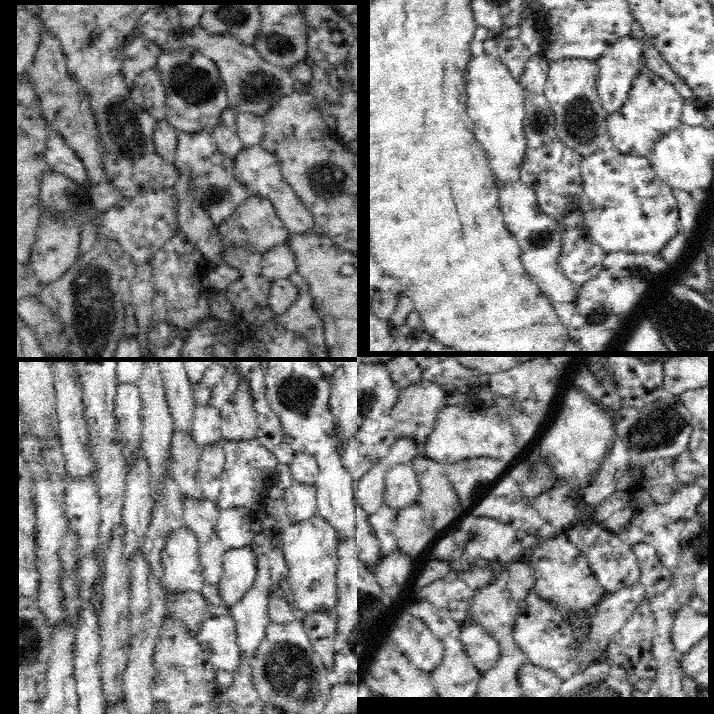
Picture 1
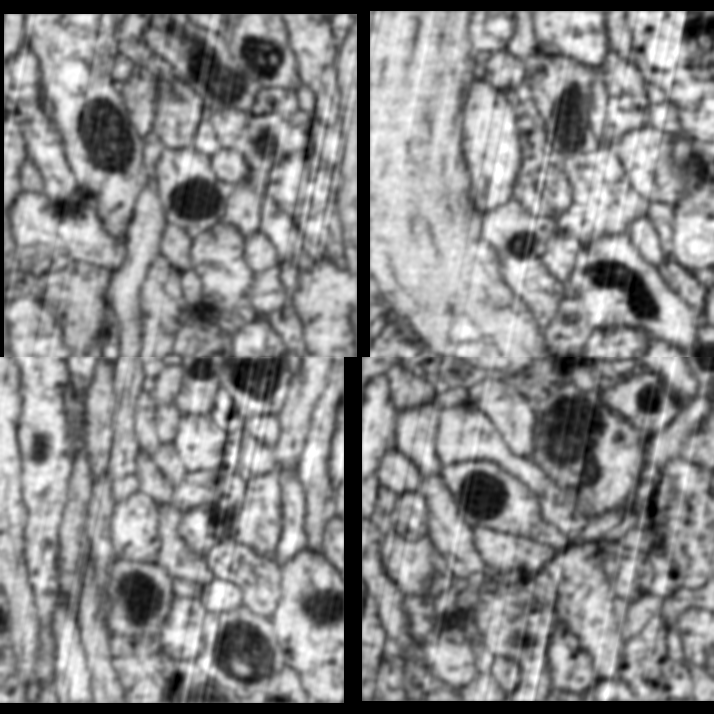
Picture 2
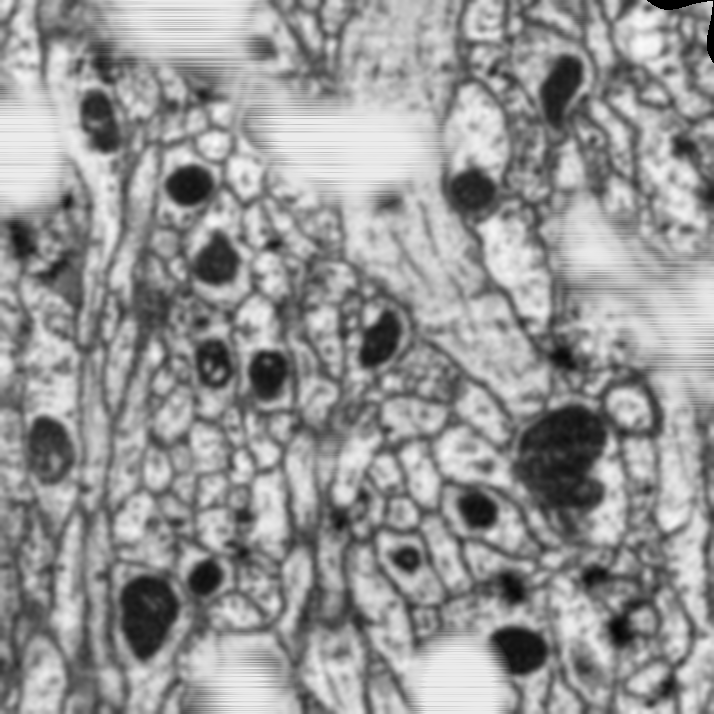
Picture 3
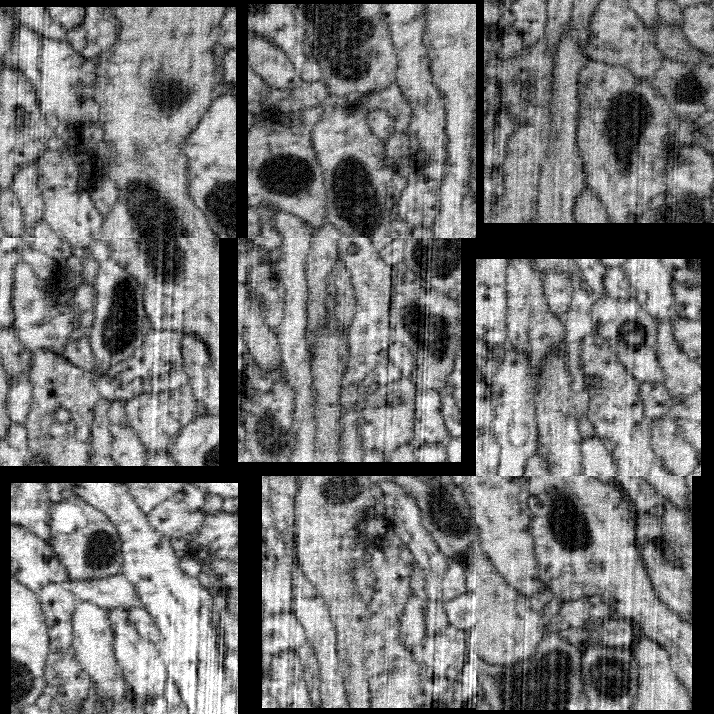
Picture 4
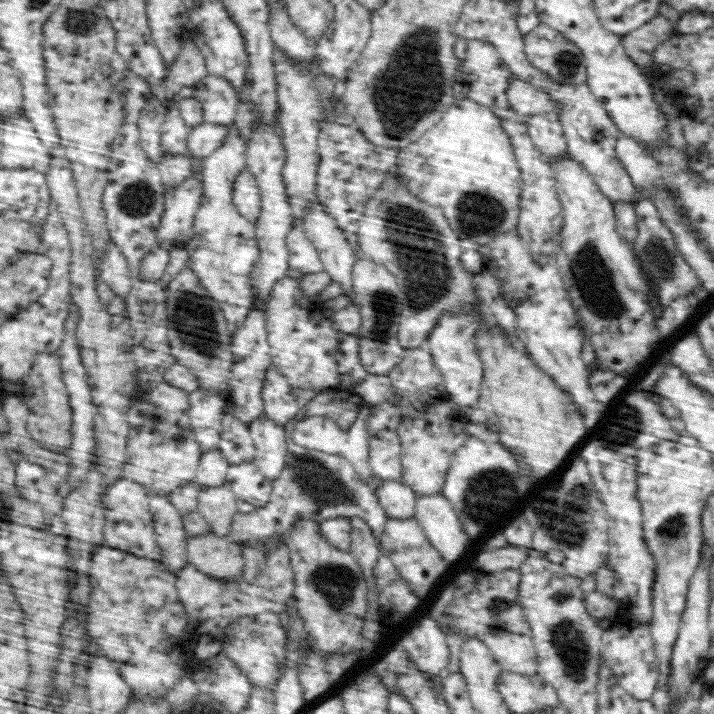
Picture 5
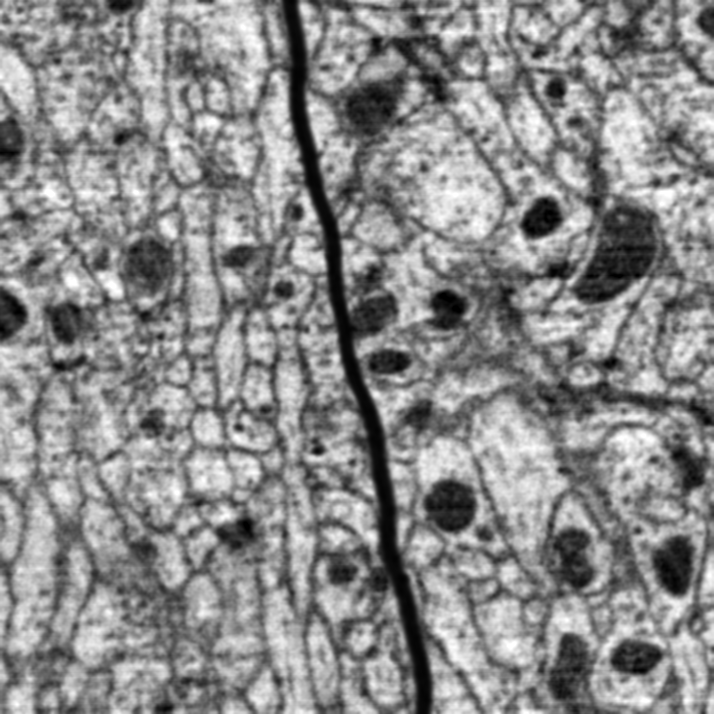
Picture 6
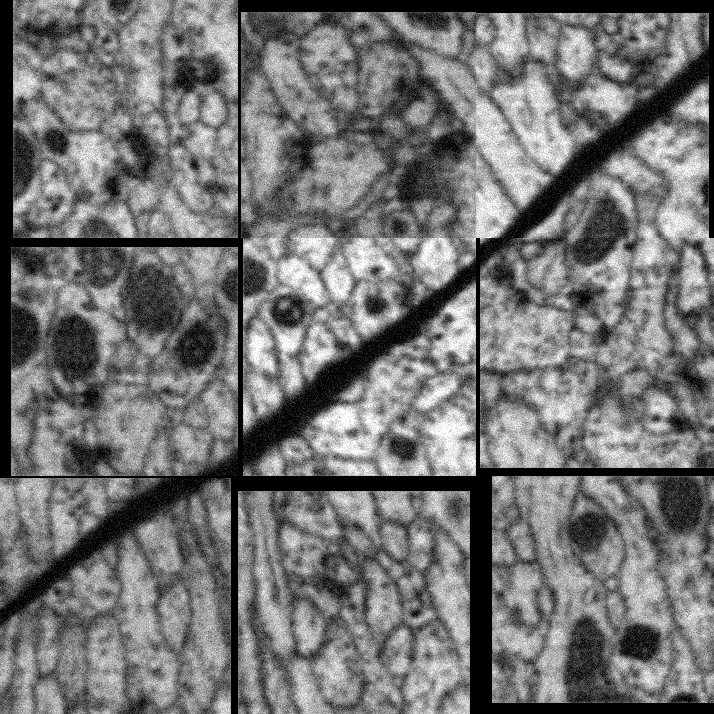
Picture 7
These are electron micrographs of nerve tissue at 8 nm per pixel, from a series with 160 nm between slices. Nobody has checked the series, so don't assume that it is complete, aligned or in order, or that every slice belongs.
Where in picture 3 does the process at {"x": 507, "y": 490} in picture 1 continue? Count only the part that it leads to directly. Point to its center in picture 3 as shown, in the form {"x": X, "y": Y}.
{"x": 483, "y": 514}

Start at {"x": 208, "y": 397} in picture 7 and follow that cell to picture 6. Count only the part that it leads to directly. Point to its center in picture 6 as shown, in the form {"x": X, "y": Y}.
{"x": 203, "y": 386}

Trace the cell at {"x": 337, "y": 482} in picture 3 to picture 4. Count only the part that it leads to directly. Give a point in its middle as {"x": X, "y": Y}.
{"x": 559, "y": 287}

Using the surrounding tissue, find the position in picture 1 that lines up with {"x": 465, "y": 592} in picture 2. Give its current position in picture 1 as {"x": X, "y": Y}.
{"x": 436, "y": 577}

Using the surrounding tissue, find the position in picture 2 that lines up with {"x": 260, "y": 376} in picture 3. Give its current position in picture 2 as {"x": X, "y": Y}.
{"x": 246, "y": 364}

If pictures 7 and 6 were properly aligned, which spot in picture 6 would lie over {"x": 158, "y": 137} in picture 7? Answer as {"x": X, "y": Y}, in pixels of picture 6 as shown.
{"x": 152, "y": 125}

